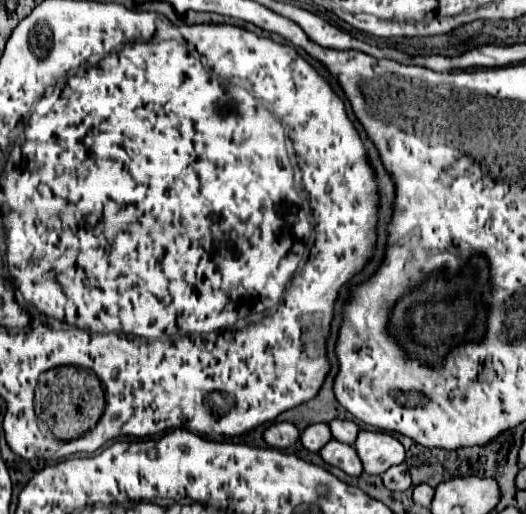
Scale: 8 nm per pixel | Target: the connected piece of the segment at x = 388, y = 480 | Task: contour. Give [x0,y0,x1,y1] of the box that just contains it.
[382,464,410,492]

